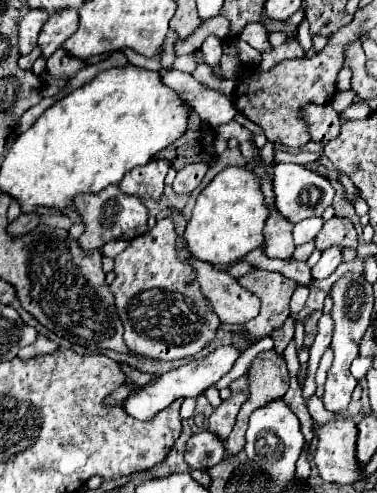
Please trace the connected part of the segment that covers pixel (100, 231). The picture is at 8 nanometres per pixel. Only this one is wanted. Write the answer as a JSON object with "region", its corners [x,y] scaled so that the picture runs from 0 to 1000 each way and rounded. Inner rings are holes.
{"region":[[[281,379],[265,396],[207,396],[196,416],[223,456],[223,473],[207,481],[218,509],[265,509],[297,485],[350,489],[393,473],[393,420],[371,404],[324,391],[313,379]]]}

